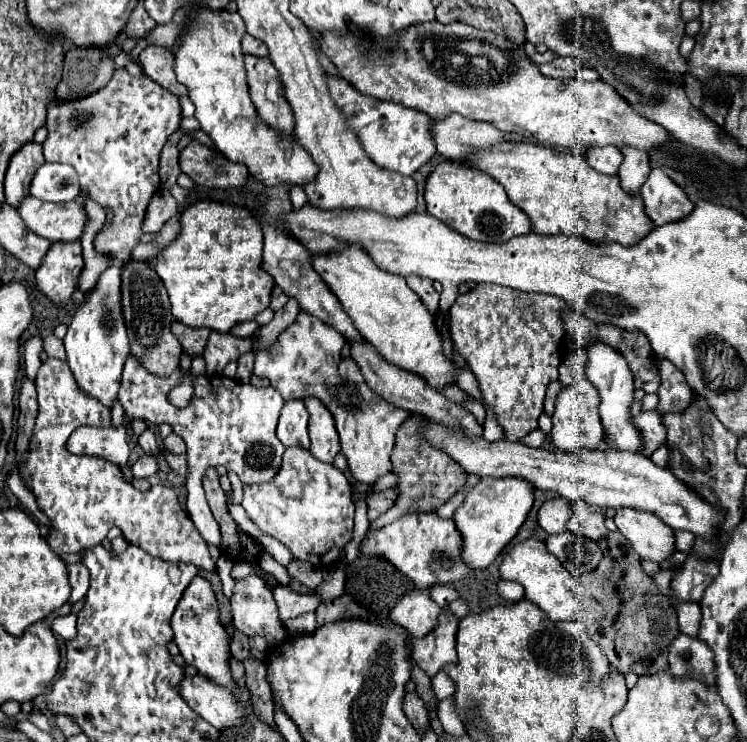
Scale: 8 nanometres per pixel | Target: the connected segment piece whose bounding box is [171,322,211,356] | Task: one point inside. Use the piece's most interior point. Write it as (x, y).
(193, 340)

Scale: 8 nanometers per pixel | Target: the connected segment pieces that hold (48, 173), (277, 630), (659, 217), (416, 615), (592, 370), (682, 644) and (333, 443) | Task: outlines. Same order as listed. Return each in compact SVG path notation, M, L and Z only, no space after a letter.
M45 162L33 176L29 194L45 202L69 202L79 194L73 166Z
M235 578L233 596L229 598L233 626L247 636L267 638L267 648L285 642L287 634L277 614L277 604L271 590L259 578Z
M651 168L645 186L641 186L641 198L645 202L647 216L655 226L677 222L695 208L683 188L677 186L661 168Z
M413 588L411 592L399 598L395 608L391 610L391 618L403 628L407 628L413 638L421 638L435 628L441 610L443 608L431 600L429 588L425 590Z
M591 342L585 348L585 354L587 354L587 378L591 380L591 384L597 388L601 396L599 414L605 428L605 442L613 444L617 450L643 452L645 450L643 436L641 430L635 426L631 414L635 386L633 386L633 374L629 372L629 364L625 362L625 358L621 358L621 354L617 354L617 350L605 346L605 342Z
M679 634L671 642L671 646L669 646L669 672L673 676L703 678L711 688L715 688L713 652L699 638Z
M305 398L305 406L311 414L311 418L309 418L309 436L311 436L309 452L317 460L321 460L325 464L333 464L337 452L341 452L333 414L317 398Z

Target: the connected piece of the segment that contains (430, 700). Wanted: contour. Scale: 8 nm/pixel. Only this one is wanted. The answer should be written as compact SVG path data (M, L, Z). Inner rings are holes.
M413 664L411 680L415 680L415 682L417 682L417 694L425 700L427 708L429 708L431 704L435 704L435 702L437 702L437 700L435 700L433 690L431 690L431 680L429 680L429 676L427 676L419 666L415 666L415 664Z

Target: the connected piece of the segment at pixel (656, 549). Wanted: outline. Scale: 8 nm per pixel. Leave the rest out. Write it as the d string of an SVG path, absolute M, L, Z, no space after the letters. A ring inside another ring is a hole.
M619 508L615 524L641 558L661 564L675 554L675 530L661 518L635 508Z

